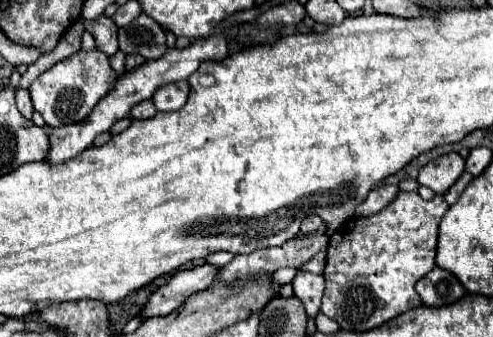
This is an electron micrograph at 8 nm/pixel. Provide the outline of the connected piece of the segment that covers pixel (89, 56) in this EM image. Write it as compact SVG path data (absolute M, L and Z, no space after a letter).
M84 51L70 55L64 61L58 61L54 67L44 71L32 85L30 85L30 97L34 109L44 117L44 121L50 127L62 127L84 121L90 111L96 107L96 103L106 97L118 81L118 73L110 67L108 55L102 51Z

